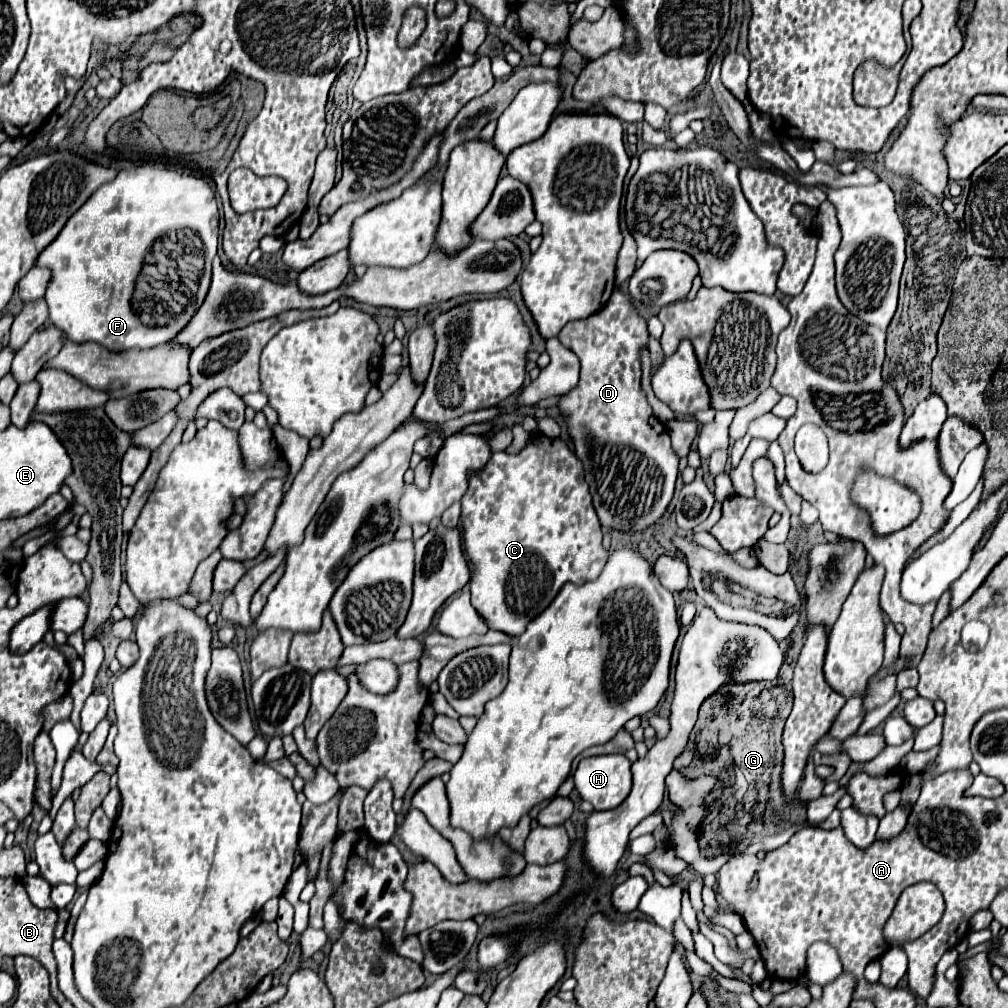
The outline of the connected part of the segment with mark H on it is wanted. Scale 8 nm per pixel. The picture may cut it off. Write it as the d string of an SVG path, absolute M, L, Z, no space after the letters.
M607 754L607 756L591 756L583 758L573 774L575 790L583 800L591 802L595 810L609 810L619 806L631 790L631 762L625 754Z

